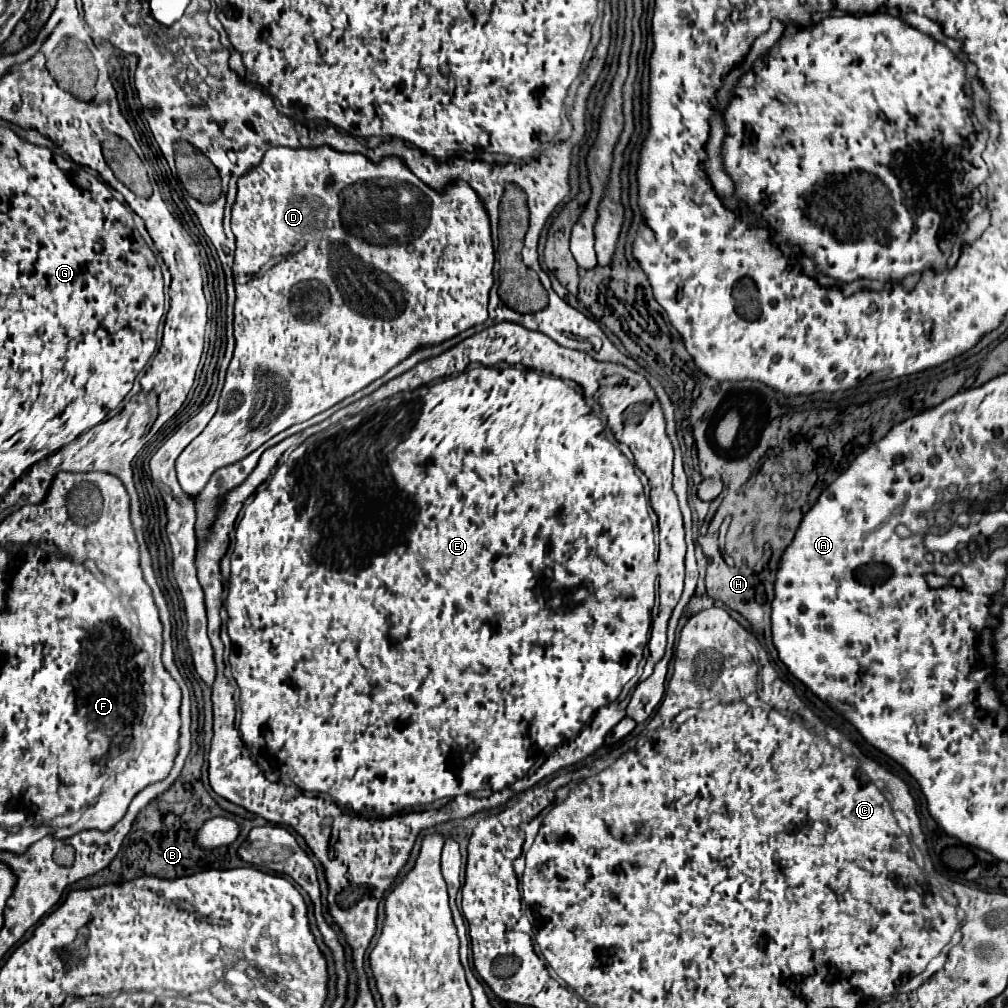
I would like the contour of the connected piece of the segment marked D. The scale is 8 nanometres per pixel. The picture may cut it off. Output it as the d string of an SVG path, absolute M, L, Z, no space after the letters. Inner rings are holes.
M329 145L311 147L311 149L291 149L291 147L271 147L263 161L255 167L251 167L239 181L237 181L237 199L233 203L233 217L231 217L231 229L237 239L235 249L235 265L233 265L233 279L235 279L235 353L227 369L225 385L219 397L219 409L215 417L209 421L209 425L183 449L183 453L177 457L177 479L185 493L197 495L203 491L209 477L221 469L227 467L243 457L247 457L251 451L261 447L265 441L269 441L273 435L285 431L287 427L295 423L303 423L311 419L313 415L337 405L345 397L361 391L375 379L383 377L389 369L393 369L397 363L413 355L417 349L427 345L439 345L461 331L481 325L487 321L487 303L489 303L489 291L493 287L493 265L495 265L495 249L491 241L491 227L489 227L489 213L485 211L485 203L479 199L477 191L469 187L465 181L453 181L445 187L445 191L433 191L427 183L417 179L407 163L397 157L389 155L383 157L379 163L373 163L361 153L341 153L335 151ZM341 221L351 229L353 235L363 237L367 243L373 243L375 247L389 249L389 267L385 271L329 271L329 251L337 239L341 239Z

